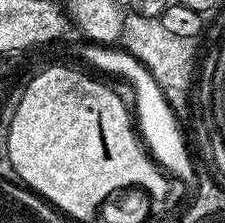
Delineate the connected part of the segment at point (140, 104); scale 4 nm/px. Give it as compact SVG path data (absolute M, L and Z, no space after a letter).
M93 43L82 45L84 46L79 49L78 53L84 60L106 73L124 77L135 88L136 107L134 103L134 113L138 127L142 137L150 137L149 141L152 141L152 144L147 148L157 164L169 172L170 175L172 173L175 180L180 183L190 181L192 176L197 174L197 168L190 159L186 141L168 103L169 98L167 94L159 89L153 75L134 56L121 48Z

